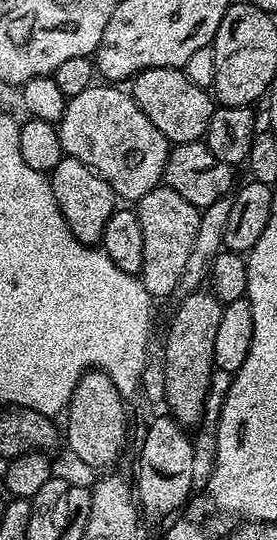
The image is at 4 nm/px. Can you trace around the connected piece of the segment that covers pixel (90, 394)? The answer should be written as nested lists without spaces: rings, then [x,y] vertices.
[[[90,371],[82,375],[69,400],[67,416],[63,421],[63,441],[85,465],[93,469],[108,470],[121,457],[125,445],[125,405],[126,398],[111,383],[103,372]]]

